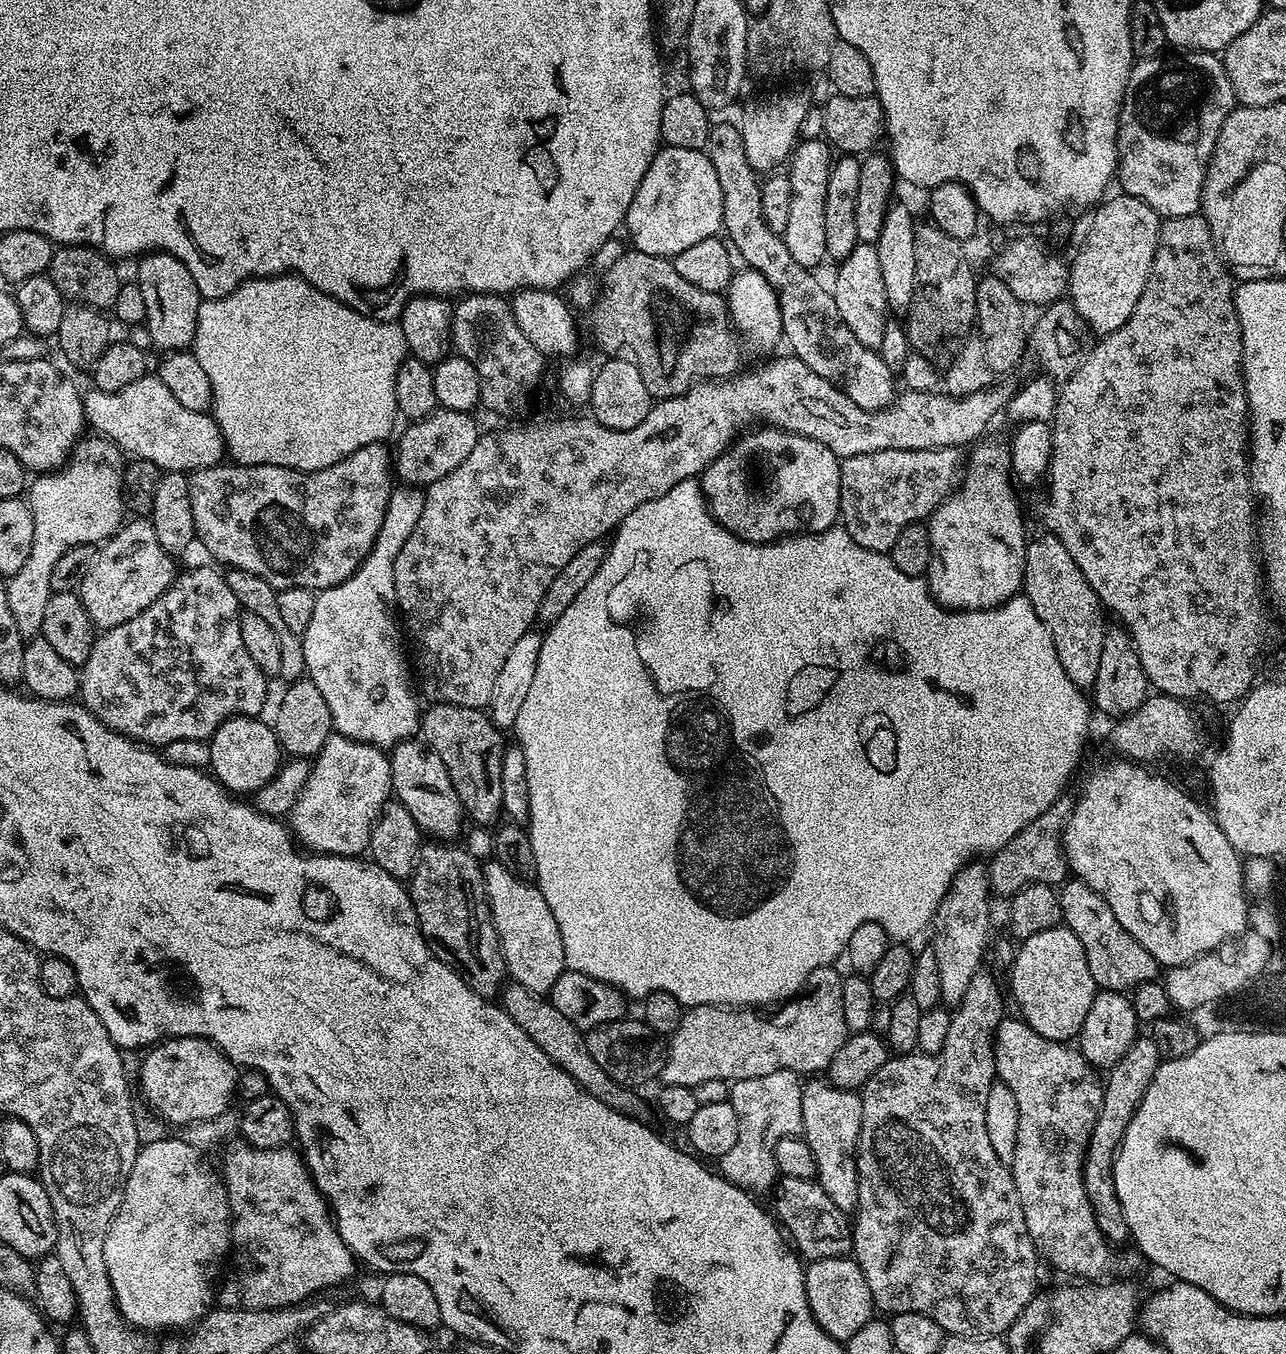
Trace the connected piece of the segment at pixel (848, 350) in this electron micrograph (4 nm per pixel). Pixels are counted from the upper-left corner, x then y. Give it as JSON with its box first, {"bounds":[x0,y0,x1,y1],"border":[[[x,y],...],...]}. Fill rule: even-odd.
{"bounds":[706,123,898,412],"border":[[[713,123],[706,149],[710,162],[718,174],[718,183],[722,186],[723,235],[734,249],[735,255],[745,261],[747,267],[753,268],[773,290],[782,310],[783,343],[788,343],[787,351],[796,356],[814,374],[826,378],[846,398],[858,402],[871,412],[887,409],[897,399],[898,387],[894,374],[886,366],[879,351],[862,346],[854,338],[850,326],[842,322],[838,314],[838,302],[834,302],[831,291],[809,269],[794,262],[790,250],[786,250],[783,235],[774,230],[764,217],[762,210],[761,177],[750,166],[746,159],[746,146],[742,146],[742,134],[739,127],[733,124]]]}

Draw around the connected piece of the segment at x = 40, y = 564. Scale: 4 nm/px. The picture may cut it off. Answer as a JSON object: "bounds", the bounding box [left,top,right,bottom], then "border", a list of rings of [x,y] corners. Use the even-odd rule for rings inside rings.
{"bounds":[6,454,126,638],"border":[[[78,454],[76,466],[68,472],[63,470],[66,470],[64,463],[55,469],[60,480],[47,480],[50,472],[46,472],[37,475],[33,479],[36,481],[26,488],[26,503],[34,518],[34,546],[22,570],[6,580],[6,602],[10,602],[14,622],[18,622],[18,630],[26,638],[38,636],[42,630],[42,614],[46,614],[46,602],[53,594],[54,562],[74,546],[96,546],[115,536],[126,516],[116,480],[100,480],[100,466],[80,466]]]}

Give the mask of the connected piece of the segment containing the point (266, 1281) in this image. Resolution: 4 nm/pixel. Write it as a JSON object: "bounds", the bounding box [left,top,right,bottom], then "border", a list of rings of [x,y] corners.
{"bounds":[219,1142,358,1310],"border":[[[245,1142],[232,1144],[224,1152],[222,1179],[228,1195],[228,1218],[232,1222],[230,1264],[232,1260],[236,1268],[229,1270],[228,1277],[226,1272],[219,1285],[219,1307],[250,1310],[285,1308],[311,1301],[315,1292],[324,1292],[351,1278],[352,1271],[358,1268],[358,1261],[346,1242],[342,1242],[328,1202],[316,1188],[304,1164],[304,1157],[295,1147],[258,1149]]]}

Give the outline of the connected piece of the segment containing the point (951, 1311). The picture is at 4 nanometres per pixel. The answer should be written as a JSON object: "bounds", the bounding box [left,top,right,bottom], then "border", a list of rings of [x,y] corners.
{"bounds":[851,974,1038,1336],"border":[[[977,974],[966,986],[966,994],[960,1004],[955,1005],[952,1012],[950,1030],[946,1034],[946,1042],[942,1050],[931,1054],[896,1054],[864,1083],[860,1092],[862,1102],[862,1126],[856,1147],[856,1165],[858,1166],[858,1202],[854,1219],[851,1221],[852,1250],[856,1265],[866,1278],[866,1286],[870,1286],[873,1305],[884,1314],[913,1312],[926,1314],[926,1318],[934,1318],[945,1333],[954,1336],[996,1336],[1007,1333],[1007,1330],[1022,1314],[1022,1310],[1038,1291],[1036,1285],[1036,1260],[1038,1253],[1036,1244],[1026,1230],[1026,1218],[1022,1214],[1022,1206],[1018,1198],[1018,1190],[1014,1186],[1014,1178],[1009,1165],[1004,1164],[996,1154],[994,1146],[990,1146],[990,1138],[986,1134],[986,1094],[990,1094],[990,1086],[996,1076],[996,1057],[992,1054],[992,1046],[996,1028],[1005,1019],[1004,996],[992,976]]]}

